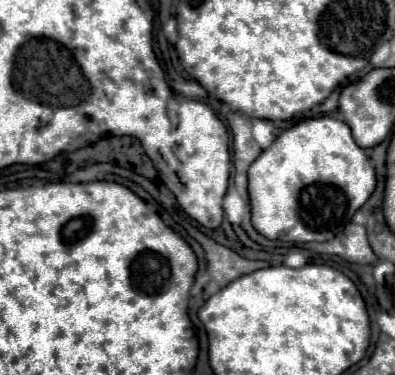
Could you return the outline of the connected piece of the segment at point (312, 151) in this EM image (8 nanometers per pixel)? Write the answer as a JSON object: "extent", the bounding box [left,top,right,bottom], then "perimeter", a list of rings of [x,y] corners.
{"extent":[248,116,376,242],"perimeter":[[[330,116],[310,118],[310,120],[304,120],[304,122],[288,128],[288,130],[284,130],[284,134],[280,134],[274,140],[274,144],[258,156],[258,162],[254,162],[254,166],[250,166],[250,170],[248,170],[248,192],[250,192],[250,206],[252,206],[252,224],[254,224],[254,228],[262,236],[266,236],[270,240],[284,240],[284,242],[326,242],[326,240],[332,240],[338,232],[342,232],[342,228],[352,220],[354,212],[370,198],[370,194],[374,192],[374,186],[376,186],[374,168],[372,168],[368,156],[364,154],[364,150],[354,142],[354,138],[350,134],[350,126],[346,126],[346,122],[340,122],[340,120],[330,118]]]}

